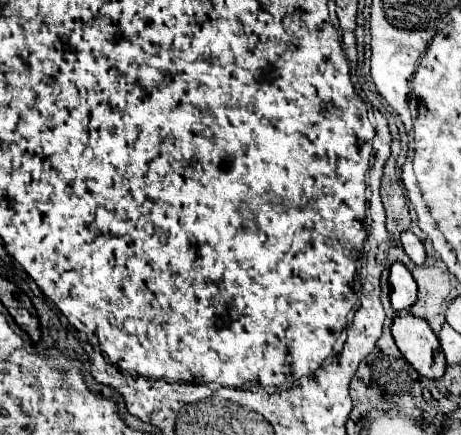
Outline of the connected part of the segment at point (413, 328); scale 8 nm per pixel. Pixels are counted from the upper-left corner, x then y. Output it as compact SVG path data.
M411 313L395 315L391 331L403 357L423 377L439 379L445 373L445 357L441 355L439 339L425 319Z

